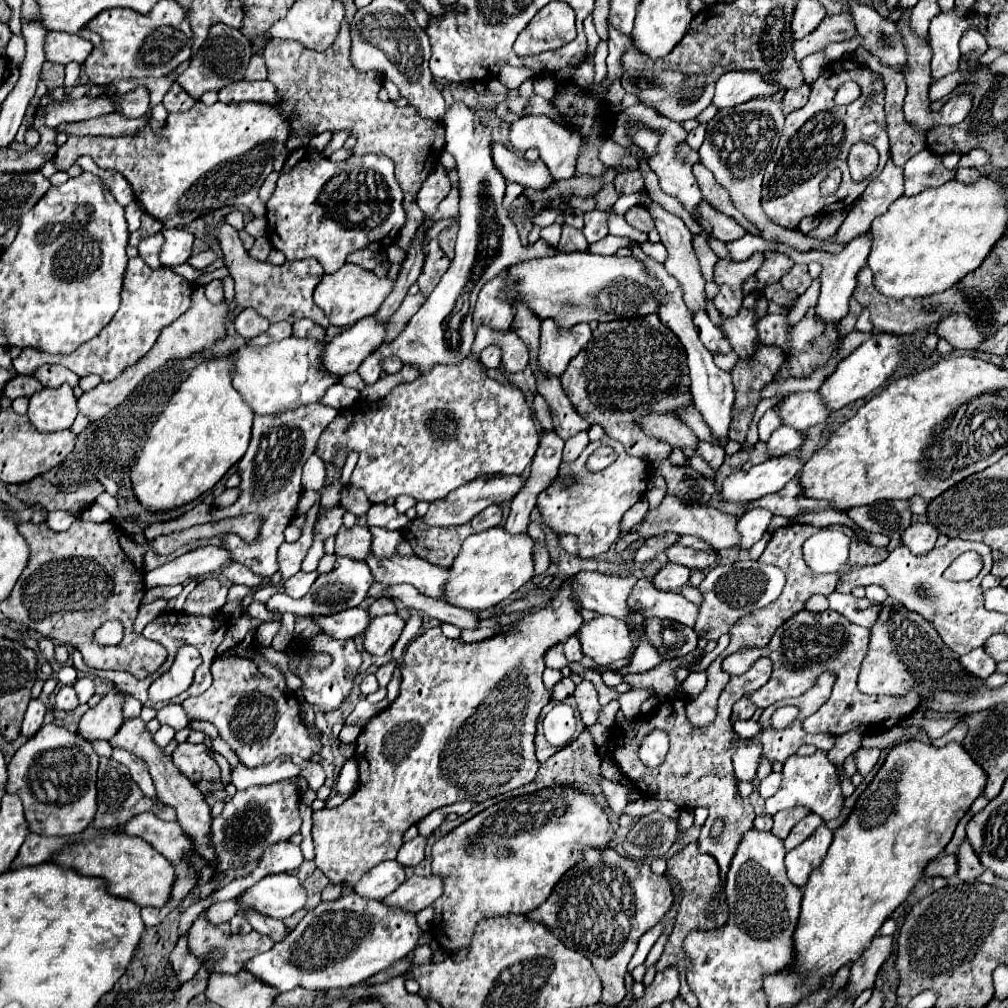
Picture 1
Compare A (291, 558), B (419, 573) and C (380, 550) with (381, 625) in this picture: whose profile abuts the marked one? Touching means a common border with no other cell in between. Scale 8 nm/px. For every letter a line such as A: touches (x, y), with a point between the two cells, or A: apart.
A: apart
B: apart
C: apart

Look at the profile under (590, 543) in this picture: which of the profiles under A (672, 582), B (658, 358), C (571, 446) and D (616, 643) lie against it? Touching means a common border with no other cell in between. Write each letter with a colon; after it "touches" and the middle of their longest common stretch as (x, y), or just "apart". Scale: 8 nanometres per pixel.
A: apart
B: touches (626, 450)
C: touches (578, 456)
D: apart

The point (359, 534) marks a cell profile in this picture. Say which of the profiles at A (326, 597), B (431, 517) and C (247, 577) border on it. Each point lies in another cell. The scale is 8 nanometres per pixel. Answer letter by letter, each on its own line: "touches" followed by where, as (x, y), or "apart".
A: touches (352, 558)
B: apart
C: apart

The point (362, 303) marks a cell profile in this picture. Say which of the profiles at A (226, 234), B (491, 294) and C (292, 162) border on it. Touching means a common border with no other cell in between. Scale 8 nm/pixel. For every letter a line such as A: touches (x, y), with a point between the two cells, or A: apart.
A: touches (318, 305)
B: apart
C: touches (335, 271)

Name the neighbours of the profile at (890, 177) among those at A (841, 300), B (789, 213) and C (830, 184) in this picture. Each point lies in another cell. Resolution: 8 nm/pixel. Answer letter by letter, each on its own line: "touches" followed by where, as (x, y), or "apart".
A: touches (856, 236)
B: touches (869, 183)
C: apart

